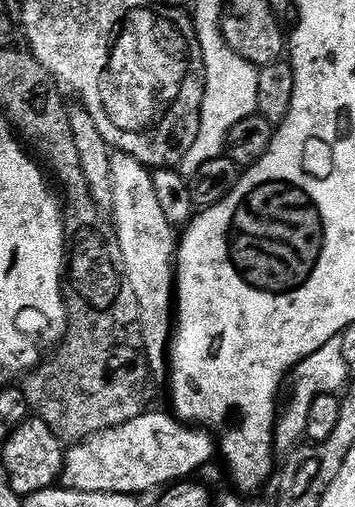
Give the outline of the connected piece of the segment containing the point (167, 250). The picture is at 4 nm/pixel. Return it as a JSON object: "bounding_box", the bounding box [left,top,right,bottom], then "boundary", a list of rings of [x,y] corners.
{"bounding_box":[110,152,178,351],"boundary":[[[116,152],[112,156],[110,176],[114,180],[114,200],[110,214],[113,214],[111,217],[114,219],[130,285],[134,287],[134,296],[138,296],[140,325],[147,334],[146,346],[149,351],[160,350],[163,346],[165,349],[166,339],[174,330],[178,234],[166,212],[162,212],[162,207],[158,205],[149,167],[142,165],[132,154]]]}

